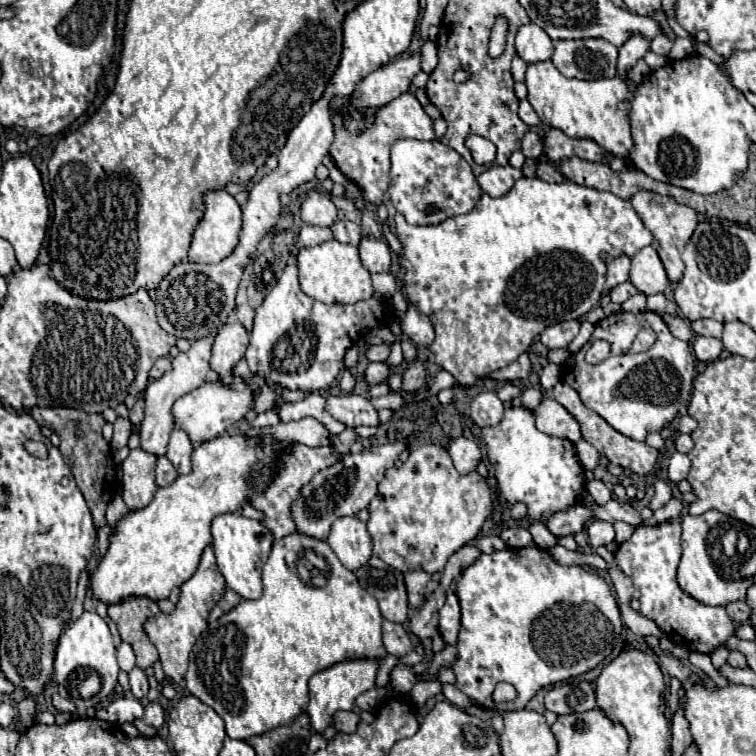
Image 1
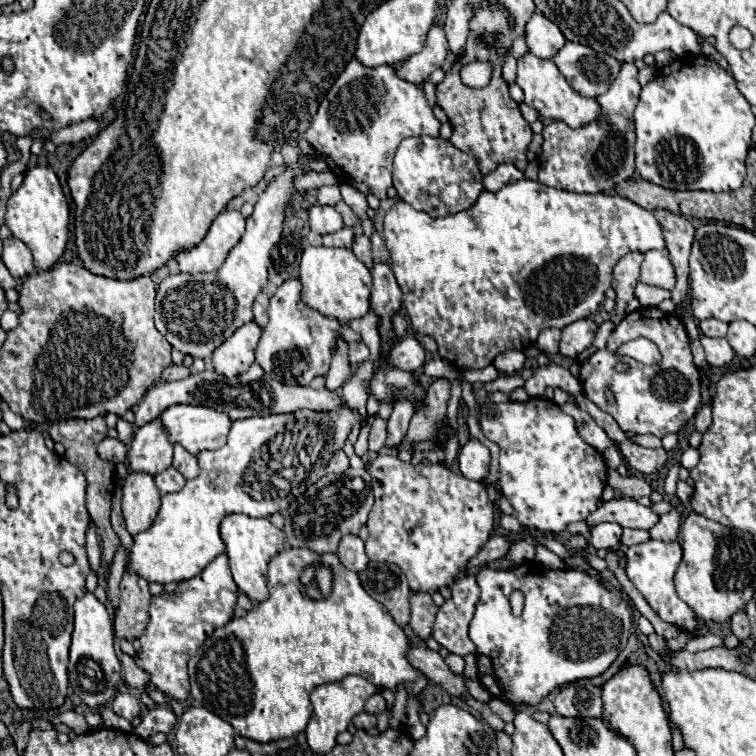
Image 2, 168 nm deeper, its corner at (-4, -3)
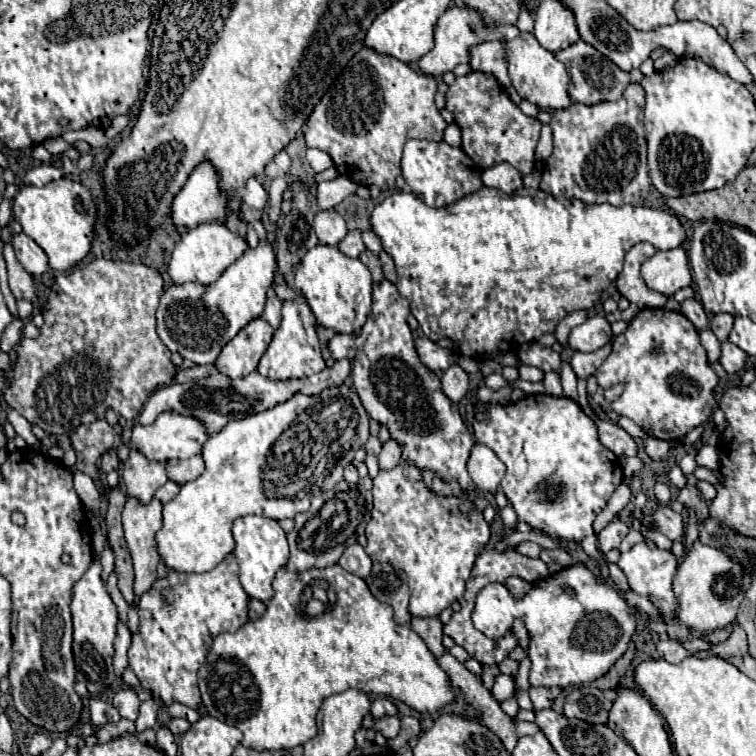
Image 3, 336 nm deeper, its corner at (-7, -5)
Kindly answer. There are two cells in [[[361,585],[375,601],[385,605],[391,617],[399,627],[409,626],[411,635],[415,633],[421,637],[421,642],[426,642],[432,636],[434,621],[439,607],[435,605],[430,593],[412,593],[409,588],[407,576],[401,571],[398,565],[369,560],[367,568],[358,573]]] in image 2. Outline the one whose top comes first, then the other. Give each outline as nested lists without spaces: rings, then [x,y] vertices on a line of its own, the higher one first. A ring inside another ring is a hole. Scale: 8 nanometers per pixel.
[[[369,560],[367,568],[358,573],[361,585],[375,601],[385,605],[391,617],[399,627],[405,627],[410,622],[410,603],[409,599],[412,596],[411,589],[407,581],[407,576],[401,571],[398,565]]]
[[[412,593],[410,603],[410,622],[408,623],[411,635],[415,633],[426,642],[432,636],[434,621],[439,607],[435,605],[430,593]]]

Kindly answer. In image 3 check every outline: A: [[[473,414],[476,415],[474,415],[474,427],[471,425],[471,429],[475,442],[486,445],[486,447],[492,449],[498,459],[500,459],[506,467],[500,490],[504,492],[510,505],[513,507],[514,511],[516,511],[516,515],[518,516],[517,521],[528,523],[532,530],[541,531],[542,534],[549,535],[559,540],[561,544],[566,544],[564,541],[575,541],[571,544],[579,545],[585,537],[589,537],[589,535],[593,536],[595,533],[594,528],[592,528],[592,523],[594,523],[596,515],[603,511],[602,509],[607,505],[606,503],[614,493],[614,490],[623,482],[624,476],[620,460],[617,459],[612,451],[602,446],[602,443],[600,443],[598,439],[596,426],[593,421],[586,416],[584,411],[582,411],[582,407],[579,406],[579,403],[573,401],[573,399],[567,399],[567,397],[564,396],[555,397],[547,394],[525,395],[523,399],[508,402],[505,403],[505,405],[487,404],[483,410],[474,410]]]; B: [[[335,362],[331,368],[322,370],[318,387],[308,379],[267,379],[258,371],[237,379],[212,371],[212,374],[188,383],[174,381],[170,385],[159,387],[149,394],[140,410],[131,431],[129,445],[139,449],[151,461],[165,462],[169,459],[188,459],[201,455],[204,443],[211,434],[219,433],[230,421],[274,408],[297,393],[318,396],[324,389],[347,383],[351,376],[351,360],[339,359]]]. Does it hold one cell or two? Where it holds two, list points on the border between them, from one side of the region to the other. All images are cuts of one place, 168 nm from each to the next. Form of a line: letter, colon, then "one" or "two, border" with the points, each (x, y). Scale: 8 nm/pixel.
A: one
B: two, border (136, 423), (149, 424), (160, 413), (171, 410), (194, 416), (210, 434)

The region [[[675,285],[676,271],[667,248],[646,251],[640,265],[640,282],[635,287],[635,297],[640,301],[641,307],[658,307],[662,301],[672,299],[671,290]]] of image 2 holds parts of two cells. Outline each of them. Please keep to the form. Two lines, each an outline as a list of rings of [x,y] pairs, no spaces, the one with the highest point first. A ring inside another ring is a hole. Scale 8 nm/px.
[[[667,248],[644,253],[640,265],[640,282],[661,289],[673,289],[676,285],[676,271]]]
[[[639,282],[635,287],[635,297],[640,301],[641,307],[658,307],[662,301],[672,299],[672,293],[671,290]]]

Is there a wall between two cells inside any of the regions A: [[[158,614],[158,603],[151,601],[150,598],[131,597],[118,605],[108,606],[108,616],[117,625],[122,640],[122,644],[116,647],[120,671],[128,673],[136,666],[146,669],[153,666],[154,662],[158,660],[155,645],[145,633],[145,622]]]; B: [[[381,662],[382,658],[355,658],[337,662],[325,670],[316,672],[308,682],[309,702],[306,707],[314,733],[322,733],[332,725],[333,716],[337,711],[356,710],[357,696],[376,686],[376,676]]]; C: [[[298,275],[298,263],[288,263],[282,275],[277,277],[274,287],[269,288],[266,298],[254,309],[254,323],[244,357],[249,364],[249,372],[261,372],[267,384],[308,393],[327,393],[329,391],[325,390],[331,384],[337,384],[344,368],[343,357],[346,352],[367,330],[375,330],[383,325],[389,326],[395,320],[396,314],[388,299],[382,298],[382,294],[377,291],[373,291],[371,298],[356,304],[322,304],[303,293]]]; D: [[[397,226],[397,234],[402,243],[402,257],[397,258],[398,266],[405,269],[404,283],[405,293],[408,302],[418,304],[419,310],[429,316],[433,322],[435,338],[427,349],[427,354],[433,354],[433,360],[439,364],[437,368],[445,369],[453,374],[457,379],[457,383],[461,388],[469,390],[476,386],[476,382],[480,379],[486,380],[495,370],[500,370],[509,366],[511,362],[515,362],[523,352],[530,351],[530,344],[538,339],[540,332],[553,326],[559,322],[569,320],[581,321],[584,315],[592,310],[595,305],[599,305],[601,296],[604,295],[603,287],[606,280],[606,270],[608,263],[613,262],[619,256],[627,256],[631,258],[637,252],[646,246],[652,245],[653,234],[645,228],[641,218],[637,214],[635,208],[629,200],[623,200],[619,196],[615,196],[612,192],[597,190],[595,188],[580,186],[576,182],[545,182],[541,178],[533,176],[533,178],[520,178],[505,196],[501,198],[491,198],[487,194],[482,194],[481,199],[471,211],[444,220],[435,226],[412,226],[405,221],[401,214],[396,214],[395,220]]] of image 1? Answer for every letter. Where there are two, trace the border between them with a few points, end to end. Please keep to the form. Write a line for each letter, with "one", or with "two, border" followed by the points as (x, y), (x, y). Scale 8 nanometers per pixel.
A: two, border (122, 641), (125, 640), (129, 644), (134, 654), (136, 665)
B: one
C: one
D: one

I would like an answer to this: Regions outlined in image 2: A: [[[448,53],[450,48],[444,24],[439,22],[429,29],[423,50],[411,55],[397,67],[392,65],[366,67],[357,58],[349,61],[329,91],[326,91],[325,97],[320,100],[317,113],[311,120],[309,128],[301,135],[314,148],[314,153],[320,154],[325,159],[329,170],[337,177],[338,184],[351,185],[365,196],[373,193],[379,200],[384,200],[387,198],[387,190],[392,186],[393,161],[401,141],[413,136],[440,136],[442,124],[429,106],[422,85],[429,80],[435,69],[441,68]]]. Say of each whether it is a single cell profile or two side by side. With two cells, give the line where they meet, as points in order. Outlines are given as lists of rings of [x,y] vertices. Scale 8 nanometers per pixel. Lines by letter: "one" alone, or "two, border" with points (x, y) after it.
A: two, border (397, 67), (395, 70), (399, 76), (421, 86)

